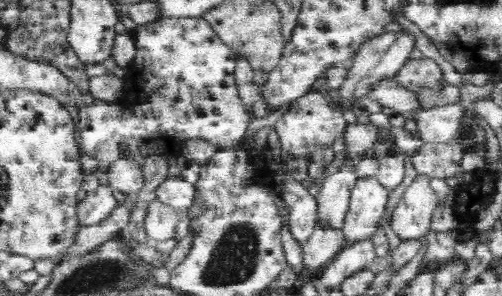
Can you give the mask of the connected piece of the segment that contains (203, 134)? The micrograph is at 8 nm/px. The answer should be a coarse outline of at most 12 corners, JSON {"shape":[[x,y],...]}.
{"shape":[[203,16],[132,32],[116,101],[79,111],[97,161],[181,162],[250,116],[235,52]]}

